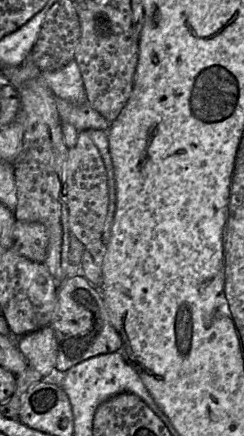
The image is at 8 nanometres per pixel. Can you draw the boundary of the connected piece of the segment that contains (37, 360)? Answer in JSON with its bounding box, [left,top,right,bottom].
[16,325,58,378]

